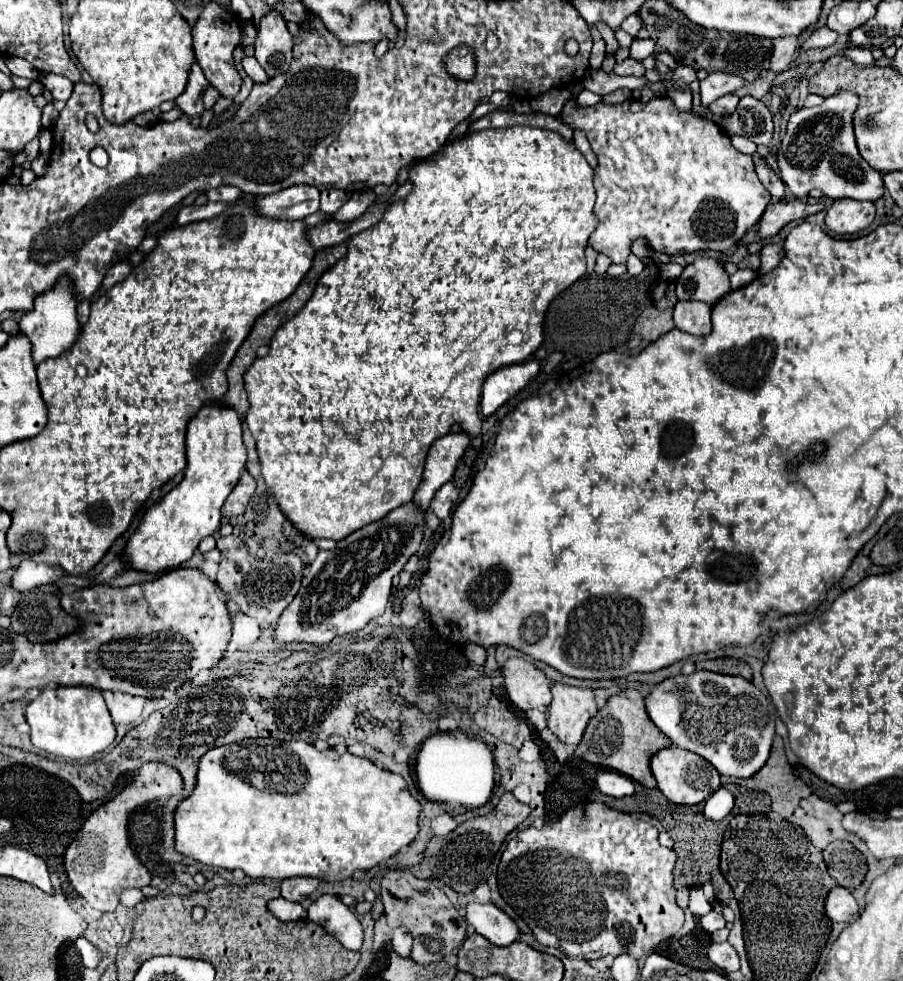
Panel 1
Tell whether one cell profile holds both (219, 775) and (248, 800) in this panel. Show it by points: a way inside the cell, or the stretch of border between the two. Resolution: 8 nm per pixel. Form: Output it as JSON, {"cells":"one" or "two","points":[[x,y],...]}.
{"cells":"one","points":[[226,796]]}

